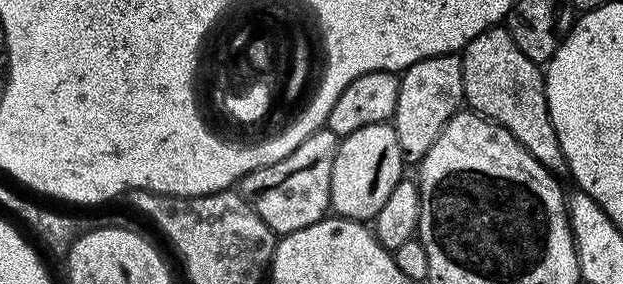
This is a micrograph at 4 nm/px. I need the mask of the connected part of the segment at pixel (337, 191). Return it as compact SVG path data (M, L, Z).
M384 123L361 127L339 142L339 150L333 163L331 180L331 209L340 217L351 221L370 222L381 211L385 199L389 199L393 187L404 180L405 162L401 143L397 143L394 124Z

